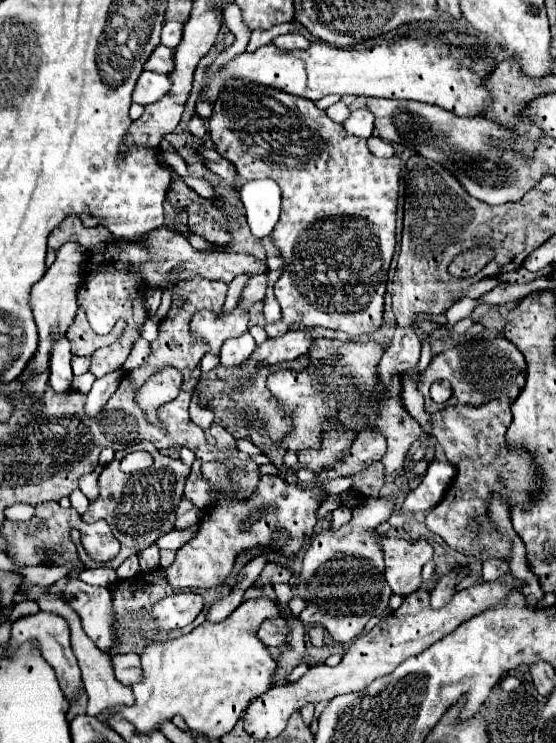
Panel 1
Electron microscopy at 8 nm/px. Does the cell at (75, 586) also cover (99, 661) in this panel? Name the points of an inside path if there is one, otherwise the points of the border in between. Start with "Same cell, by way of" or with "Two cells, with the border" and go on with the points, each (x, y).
Two cells, with the border (61, 596), (69, 604), (74, 605), (73, 610), (80, 616), (86, 635), (96, 644), (98, 649), (107, 652)

